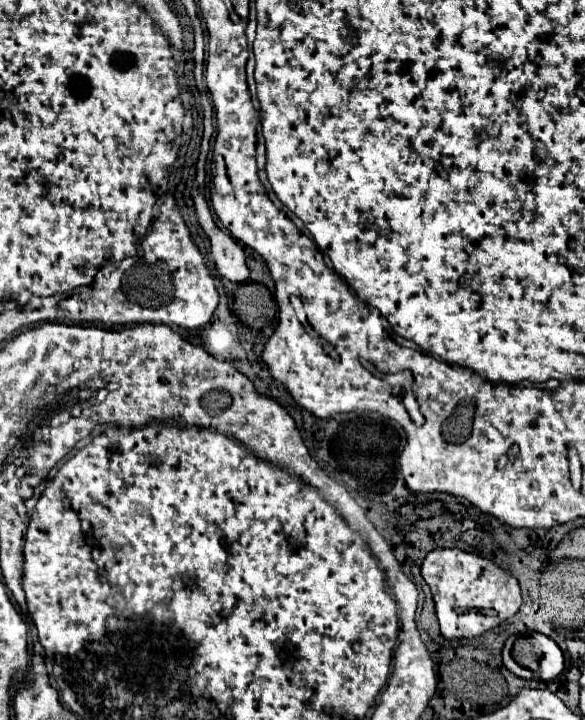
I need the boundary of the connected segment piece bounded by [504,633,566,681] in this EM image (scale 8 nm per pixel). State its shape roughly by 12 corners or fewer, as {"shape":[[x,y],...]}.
{"shape":[[534,635],[542,657],[532,667],[504,653],[504,665],[522,679],[552,681],[564,671],[564,653],[546,635]]}

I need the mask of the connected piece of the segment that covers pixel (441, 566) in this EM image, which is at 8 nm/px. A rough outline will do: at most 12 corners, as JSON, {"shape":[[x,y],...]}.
{"shape":[[462,549],[430,551],[422,577],[446,641],[514,617],[520,585]]}

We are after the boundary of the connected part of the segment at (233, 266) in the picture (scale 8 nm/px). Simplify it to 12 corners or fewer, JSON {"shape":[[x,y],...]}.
{"shape":[[192,195],[200,227],[210,239],[216,271],[242,283],[250,271],[244,249],[212,219],[207,198]]}

